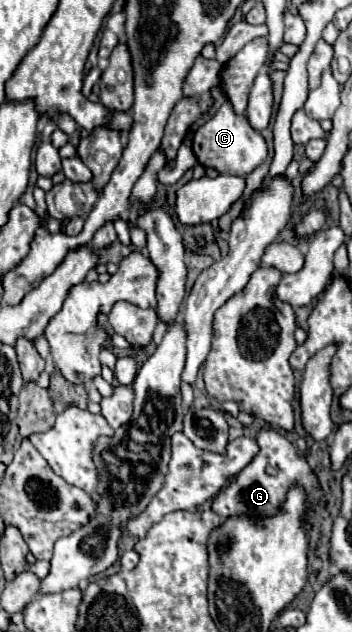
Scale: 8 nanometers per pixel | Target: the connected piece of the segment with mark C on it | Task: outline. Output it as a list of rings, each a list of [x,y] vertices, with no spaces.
[[[224,102],[218,108],[218,112],[196,130],[192,148],[194,148],[194,156],[202,166],[216,168],[222,174],[236,174],[242,178],[246,178],[254,168],[258,168],[268,154],[266,142],[260,136],[260,132],[256,132],[244,116],[234,114],[228,102]]]

